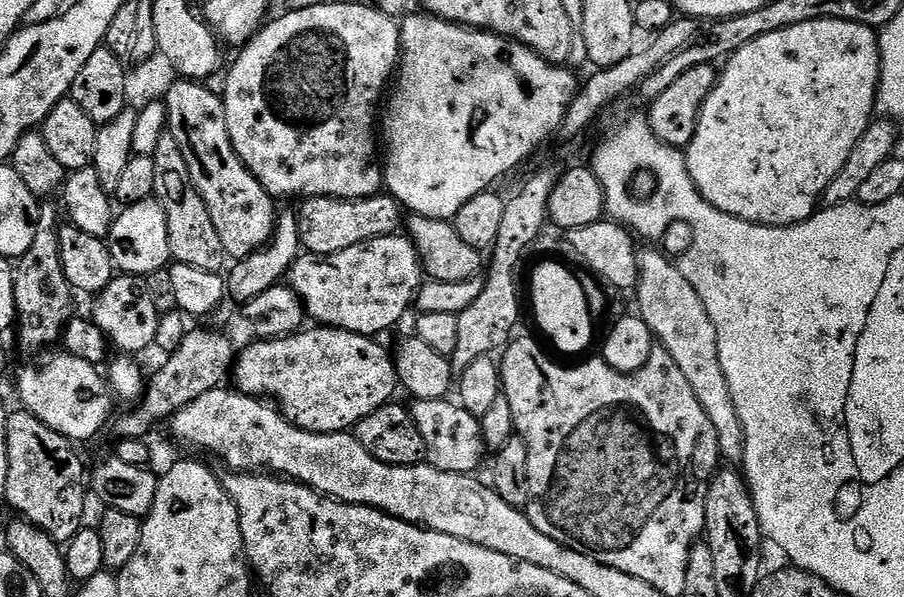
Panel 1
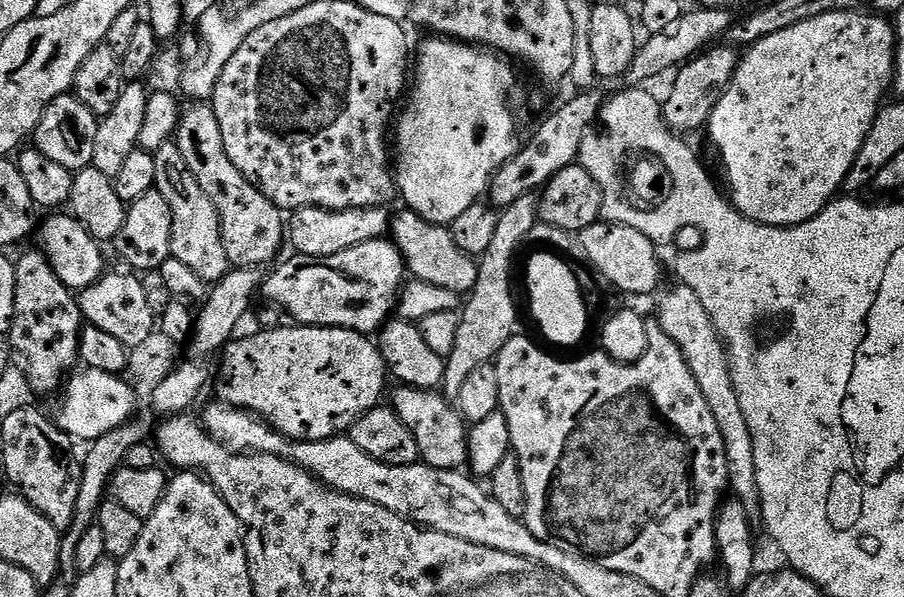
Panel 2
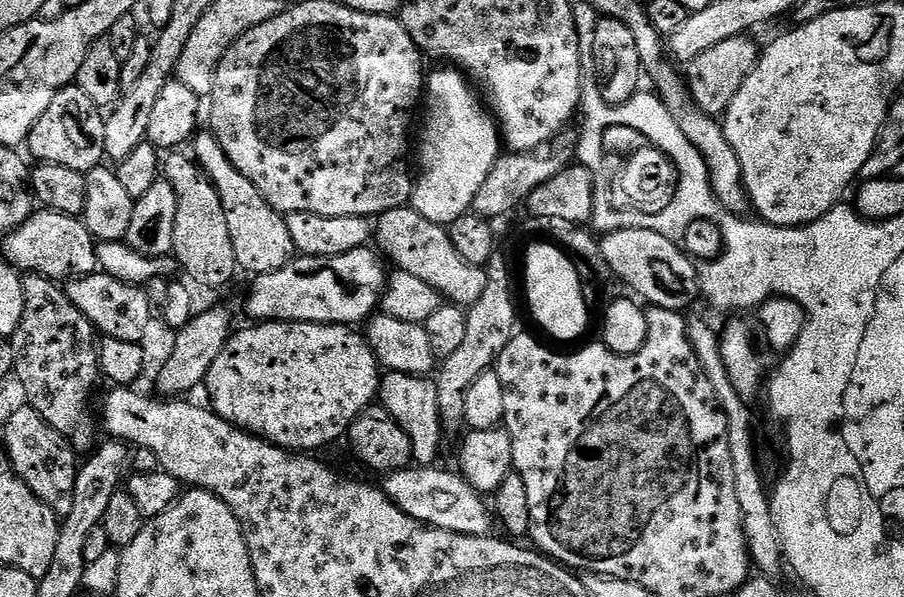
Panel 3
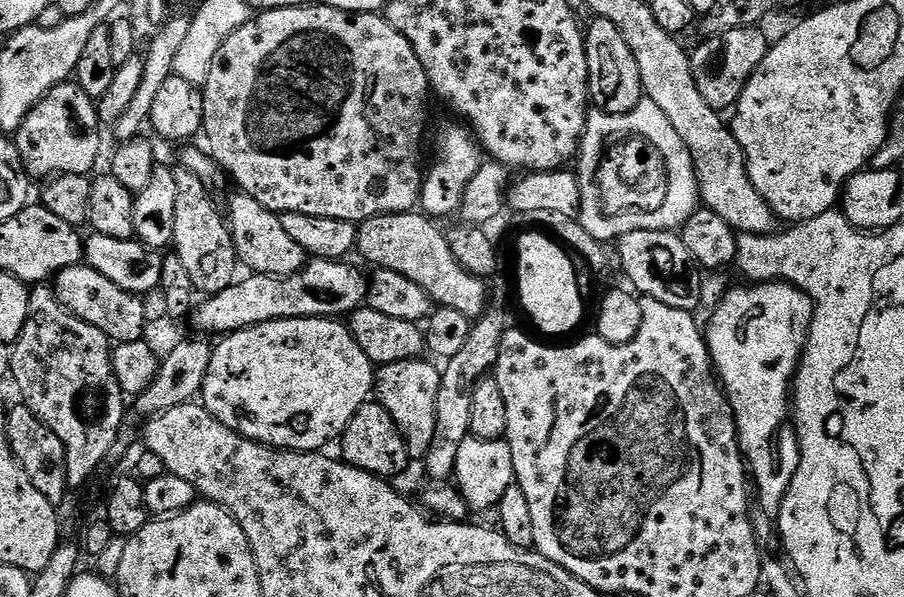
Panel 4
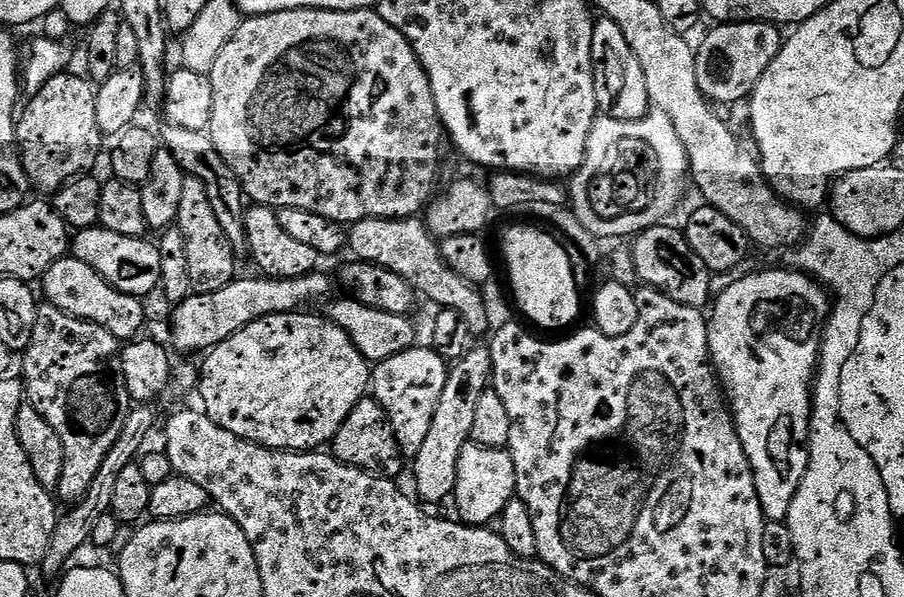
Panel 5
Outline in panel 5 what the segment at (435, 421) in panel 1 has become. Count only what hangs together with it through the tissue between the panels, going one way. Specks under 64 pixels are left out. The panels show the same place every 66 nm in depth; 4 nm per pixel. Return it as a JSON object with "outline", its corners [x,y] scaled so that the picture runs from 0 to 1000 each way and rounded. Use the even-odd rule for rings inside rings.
{"outline":[[[457,580],[445,593],[436,593],[436,600],[427,600],[419,605],[409,623],[409,657],[415,670],[427,687],[427,700],[436,720],[436,734],[449,767],[459,767],[462,754],[476,727],[476,707],[480,707],[480,687],[485,687],[485,673],[489,668],[489,653],[493,648],[497,605],[491,603],[477,580]]]}

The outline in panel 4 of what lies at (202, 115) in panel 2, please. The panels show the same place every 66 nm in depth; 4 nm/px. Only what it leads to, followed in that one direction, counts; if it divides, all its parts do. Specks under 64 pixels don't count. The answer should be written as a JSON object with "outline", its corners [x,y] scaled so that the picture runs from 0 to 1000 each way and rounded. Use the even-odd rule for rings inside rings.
{"outline":[[[268,320],[260,323],[261,330],[250,342],[250,367],[257,385],[257,404],[261,420],[262,437],[274,447],[275,457],[284,462],[320,462],[334,452],[338,430],[334,412],[330,412],[316,394],[309,360],[299,353],[285,338],[285,332],[277,332],[277,325]]]}

